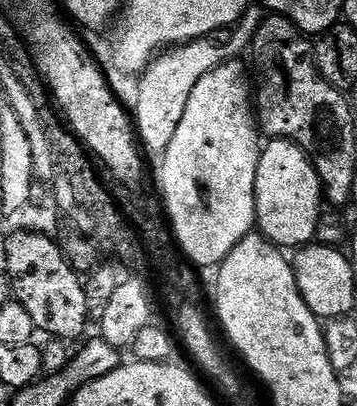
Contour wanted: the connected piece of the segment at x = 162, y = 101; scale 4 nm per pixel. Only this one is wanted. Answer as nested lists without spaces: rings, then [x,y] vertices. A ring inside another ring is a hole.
[[[240,32],[234,33],[233,42],[226,47],[210,45],[205,39],[197,38],[193,42],[183,42],[179,46],[158,53],[148,68],[140,71],[136,79],[137,103],[131,106],[131,117],[146,155],[160,156],[165,153],[167,144],[171,142],[171,136],[175,134],[175,128],[179,126],[179,120],[183,118],[183,108],[191,98],[191,88],[195,88],[195,84],[199,84],[199,80],[203,80],[207,72],[230,61],[236,55],[233,53],[237,47],[244,42],[246,45],[246,35],[244,38]]]

